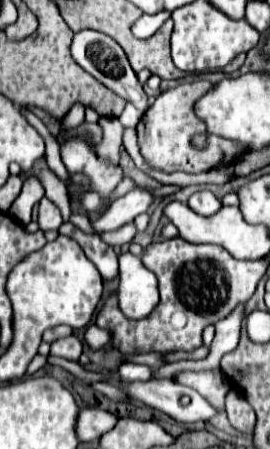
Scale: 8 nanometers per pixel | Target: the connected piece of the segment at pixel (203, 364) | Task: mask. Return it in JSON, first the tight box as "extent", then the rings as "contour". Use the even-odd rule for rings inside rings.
{"extent":[155,303,244,378],"contour":[[[240,303],[230,317],[224,317],[222,321],[216,323],[216,337],[212,341],[210,355],[206,359],[181,360],[172,364],[163,364],[155,373],[155,378],[172,378],[174,375],[184,370],[214,370],[220,369],[220,357],[234,351],[240,339],[240,329],[244,321],[244,305]]]}

